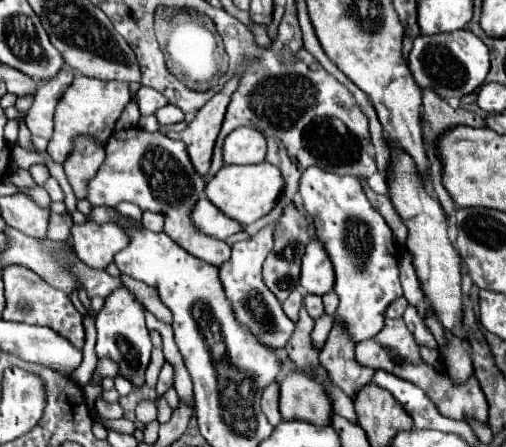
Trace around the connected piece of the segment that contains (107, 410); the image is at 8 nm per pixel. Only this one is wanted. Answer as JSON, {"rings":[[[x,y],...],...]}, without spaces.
{"rings":[[[97,398],[95,400],[95,408],[99,410],[99,414],[107,420],[115,420],[115,418],[121,418],[123,416],[123,408],[121,404],[107,404],[103,398]]]}

